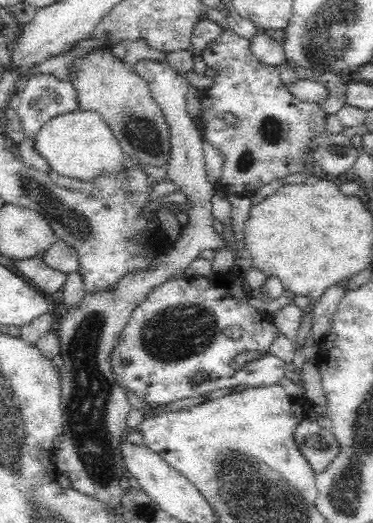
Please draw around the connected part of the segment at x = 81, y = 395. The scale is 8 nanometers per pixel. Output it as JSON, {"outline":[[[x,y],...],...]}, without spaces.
{"outline":[[[138,60],[135,71],[147,82],[152,98],[159,103],[164,120],[168,125],[168,142],[171,158],[167,162],[167,177],[188,197],[189,221],[166,257],[160,257],[142,272],[130,273],[120,278],[114,288],[104,294],[84,294],[82,301],[72,305],[59,328],[60,355],[64,365],[60,369],[60,408],[63,414],[64,442],[59,448],[52,448],[50,461],[59,474],[72,480],[72,488],[97,498],[100,502],[118,507],[124,494],[120,479],[126,472],[121,456],[120,442],[126,430],[126,419],[132,410],[124,390],[116,384],[110,367],[110,350],[116,344],[120,330],[126,326],[134,308],[141,304],[157,286],[164,282],[184,277],[185,270],[202,251],[219,251],[226,246],[212,226],[211,197],[215,185],[208,183],[205,174],[203,140],[198,128],[186,111],[186,94],[190,84],[184,74],[178,72],[166,60]]]}

